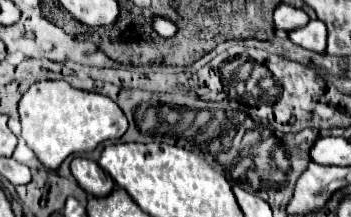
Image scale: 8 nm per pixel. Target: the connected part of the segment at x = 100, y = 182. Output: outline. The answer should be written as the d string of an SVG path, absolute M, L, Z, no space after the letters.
M73 158L71 160L71 172L73 172L77 184L89 196L107 196L115 188L113 178L97 162L93 162L93 160Z

